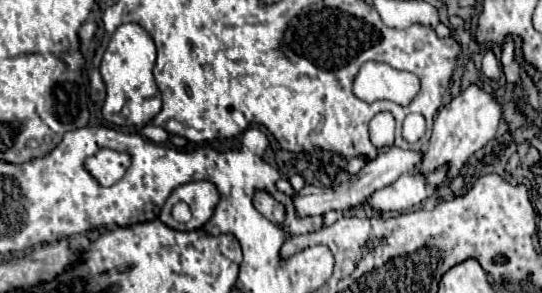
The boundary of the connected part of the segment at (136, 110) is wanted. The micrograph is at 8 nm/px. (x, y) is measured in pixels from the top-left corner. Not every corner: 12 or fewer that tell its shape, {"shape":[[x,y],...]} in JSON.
{"shape":[[122,24],[100,66],[102,116],[146,126],[162,100],[152,74],[156,46]]}

